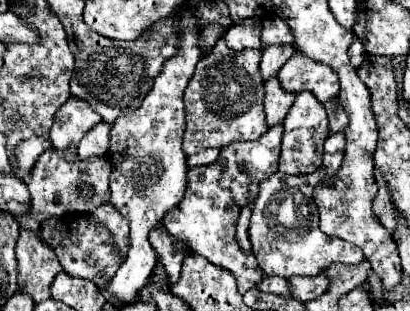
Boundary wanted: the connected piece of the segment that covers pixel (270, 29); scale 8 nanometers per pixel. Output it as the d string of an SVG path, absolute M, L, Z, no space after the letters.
M271 17L263 23L263 47L267 45L277 45L277 43L285 43L291 41L293 43L293 35L287 27L285 21L281 21L279 17Z

